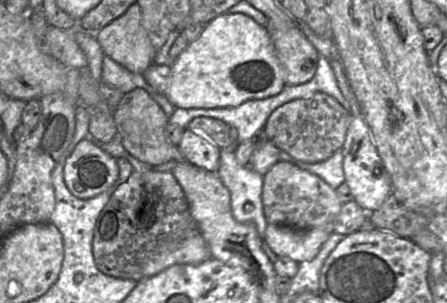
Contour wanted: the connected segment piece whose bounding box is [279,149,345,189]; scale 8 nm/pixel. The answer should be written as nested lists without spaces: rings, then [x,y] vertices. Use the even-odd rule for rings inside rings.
[[[341,149],[337,150],[331,157],[321,162],[302,162],[294,159],[284,151],[280,151],[279,160],[291,162],[298,167],[319,176],[334,189],[345,181],[343,152]]]

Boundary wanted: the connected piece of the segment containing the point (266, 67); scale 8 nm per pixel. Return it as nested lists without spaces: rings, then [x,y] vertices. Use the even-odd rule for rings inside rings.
[[[224,13],[205,25],[201,35],[172,62],[166,98],[176,108],[211,109],[236,107],[248,100],[279,94],[286,85],[269,31],[242,13]]]

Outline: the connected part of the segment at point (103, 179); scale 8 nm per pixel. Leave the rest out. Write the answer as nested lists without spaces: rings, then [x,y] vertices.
[[[88,136],[79,141],[67,157],[63,179],[72,195],[94,198],[113,187],[119,176],[117,160],[101,150]]]

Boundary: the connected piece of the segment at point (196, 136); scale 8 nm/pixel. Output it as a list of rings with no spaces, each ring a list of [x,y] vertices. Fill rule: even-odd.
[[[185,128],[177,148],[192,165],[210,172],[218,170],[221,149],[203,134]]]

